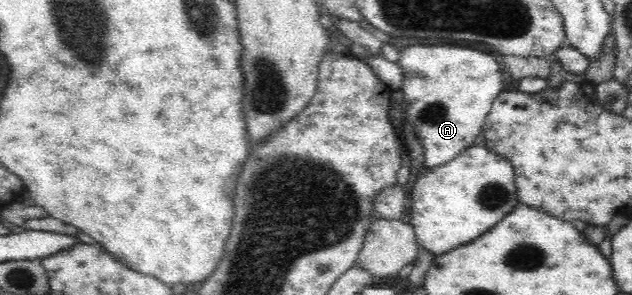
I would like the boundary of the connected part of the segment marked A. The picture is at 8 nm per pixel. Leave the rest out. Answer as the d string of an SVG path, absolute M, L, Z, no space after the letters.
M410 45L399 52L399 64L403 73L401 89L404 93L404 122L410 123L423 145L424 163L422 168L429 170L458 157L462 150L473 145L480 137L487 115L494 101L500 95L502 73L500 63L491 54L468 49L468 47L448 47L448 45Z

